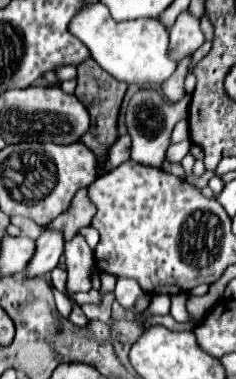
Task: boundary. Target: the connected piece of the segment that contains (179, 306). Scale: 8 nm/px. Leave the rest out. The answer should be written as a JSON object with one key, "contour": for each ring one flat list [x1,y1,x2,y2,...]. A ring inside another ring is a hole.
{"contour":[[176,294,176,296,172,296,172,310,170,310,170,314,172,314,174,320,178,320,178,322,186,322,186,320,188,320,186,298,188,298,188,294]]}

